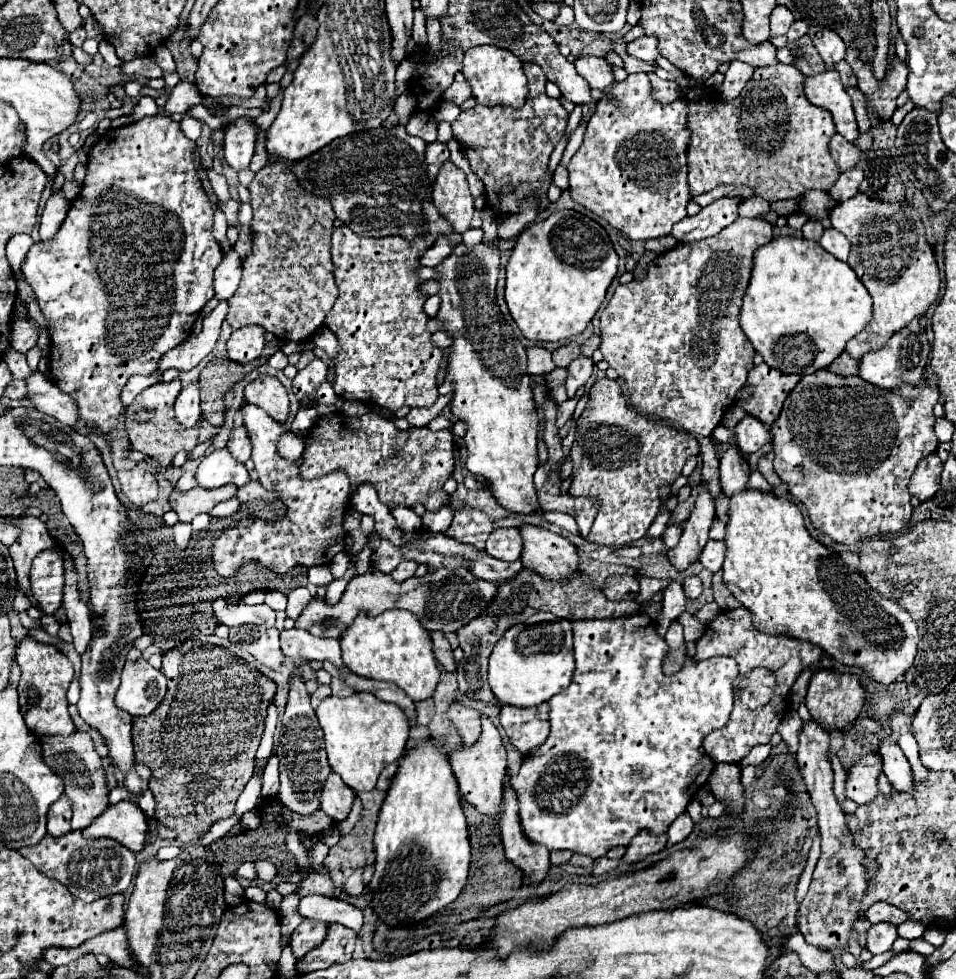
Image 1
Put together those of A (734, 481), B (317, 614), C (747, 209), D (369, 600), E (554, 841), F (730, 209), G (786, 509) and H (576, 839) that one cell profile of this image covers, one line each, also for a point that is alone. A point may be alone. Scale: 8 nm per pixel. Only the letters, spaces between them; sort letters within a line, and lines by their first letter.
A
B D
C
E H
F
G

